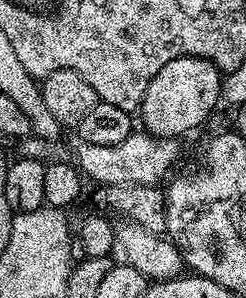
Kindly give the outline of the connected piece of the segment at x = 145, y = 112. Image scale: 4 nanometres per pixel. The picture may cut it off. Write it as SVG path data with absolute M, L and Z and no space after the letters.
M191 55L190 57L178 57L170 61L170 65L162 65L158 69L154 81L150 81L150 89L146 89L146 97L142 97L138 108L138 119L144 122L143 130L149 135L156 136L157 140L169 141L175 135L184 135L187 131L192 131L212 110L216 103L221 102L220 84L222 82L222 73L210 61L199 59Z

